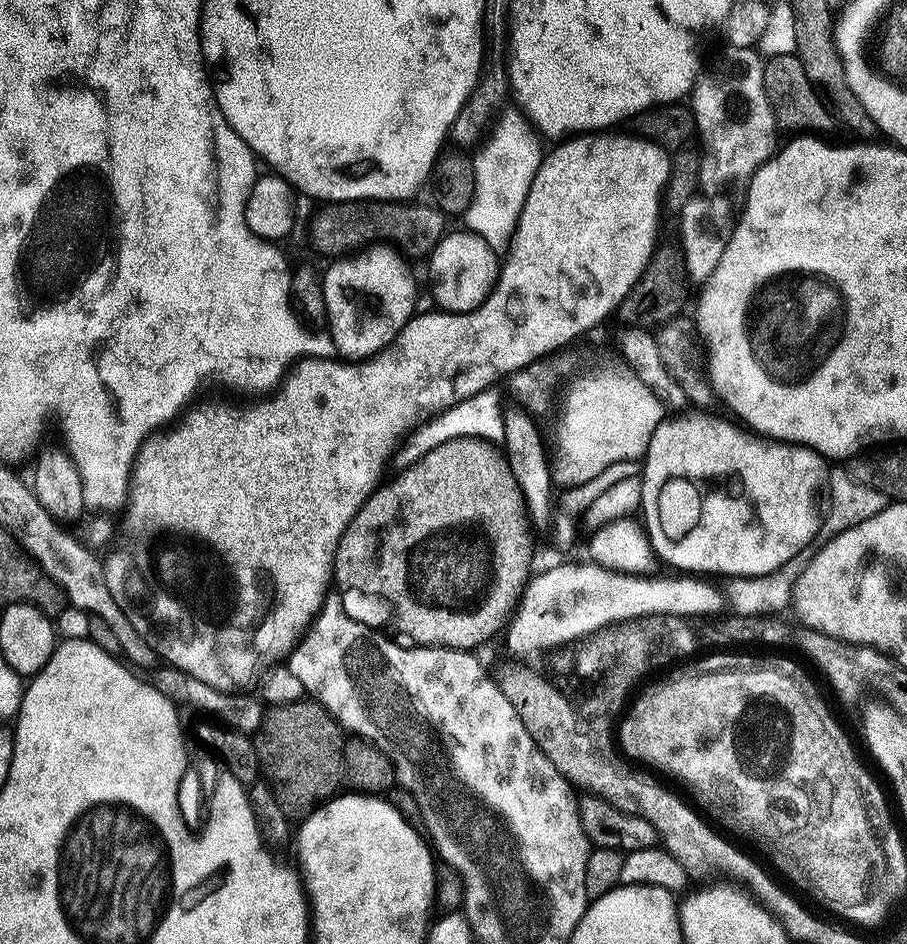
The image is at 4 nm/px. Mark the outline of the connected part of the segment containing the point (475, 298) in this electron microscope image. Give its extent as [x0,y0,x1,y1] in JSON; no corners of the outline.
[427,230,498,312]

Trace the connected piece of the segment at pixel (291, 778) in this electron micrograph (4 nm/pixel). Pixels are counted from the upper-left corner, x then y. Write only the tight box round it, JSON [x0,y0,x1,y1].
[254,698,346,821]

